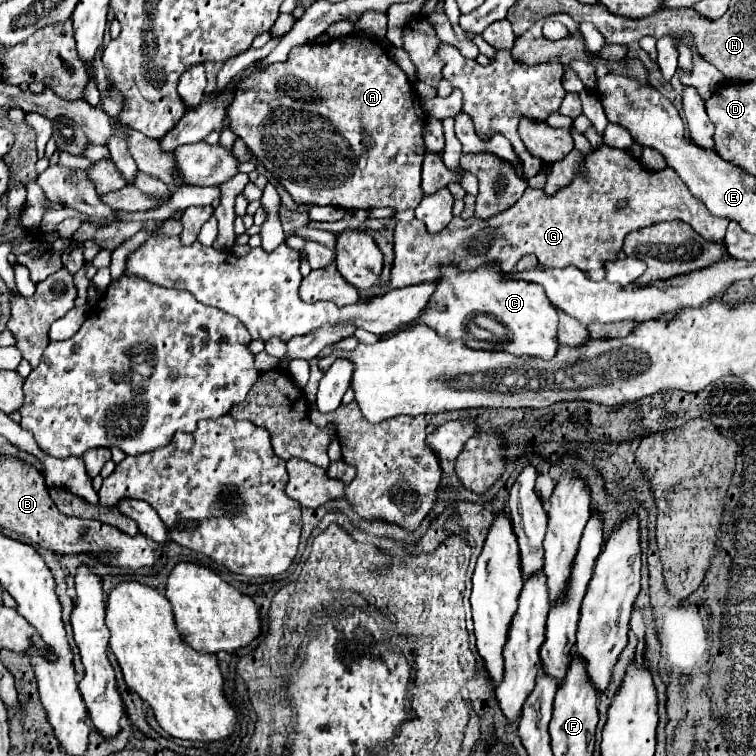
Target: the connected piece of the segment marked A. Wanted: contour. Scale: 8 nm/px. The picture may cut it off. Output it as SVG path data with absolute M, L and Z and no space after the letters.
M358 34L336 38L332 44L308 42L292 48L288 60L270 64L266 70L248 66L236 84L234 102L228 106L230 128L296 202L344 210L390 206L400 212L416 208L424 198L420 168L426 152L422 138L426 114L408 76L388 58L380 42L362 40Z

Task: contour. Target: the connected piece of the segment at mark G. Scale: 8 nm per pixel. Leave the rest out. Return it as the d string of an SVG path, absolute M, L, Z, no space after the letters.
M602 146L594 150L590 156L586 156L586 176L574 178L574 182L562 188L558 194L546 196L542 190L526 188L522 198L502 214L496 214L488 220L458 218L458 226L454 226L454 240L432 240L432 236L426 232L420 220L412 220L408 224L398 222L394 228L394 262L392 262L390 284L378 296L420 282L436 282L442 276L440 272L442 266L458 266L464 272L464 270L476 270L484 264L498 264L500 272L508 274L514 270L516 262L524 254L536 254L542 266L556 266L556 268L576 266L590 280L602 280L604 262L616 260L616 254L622 250L622 242L628 232L664 220L682 220L690 224L700 236L704 236L704 240L712 240L712 242L722 242L724 232L728 228L728 220L712 216L708 208L704 208L704 202L696 200L696 196L688 192L688 186L676 176L676 172L672 172L672 168L650 172L630 152Z

